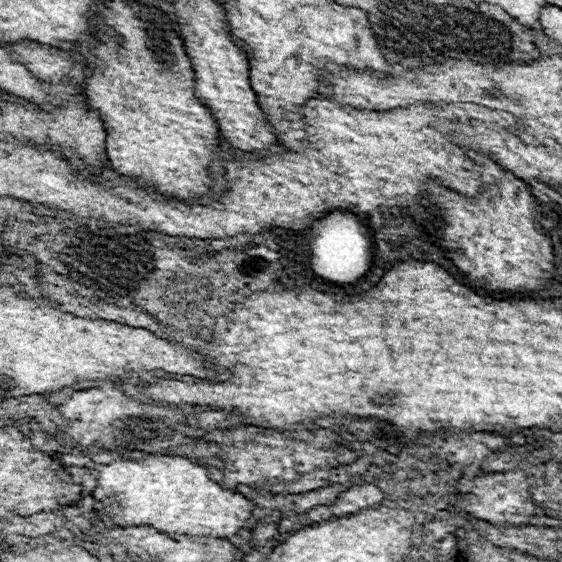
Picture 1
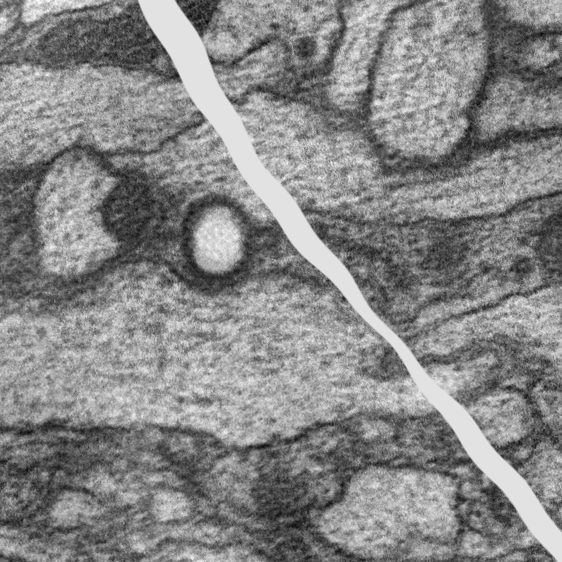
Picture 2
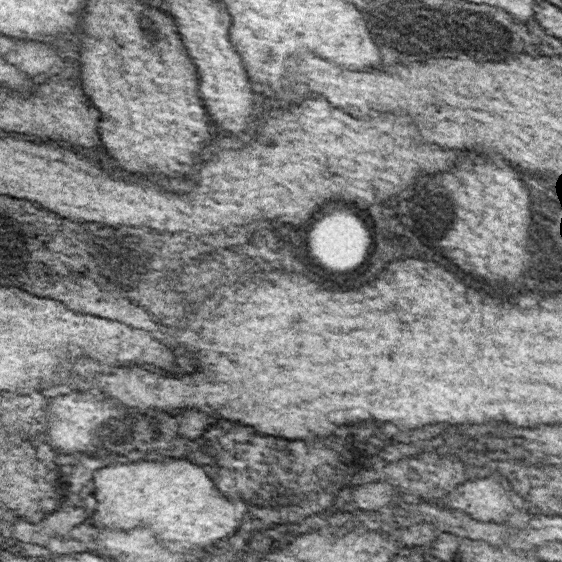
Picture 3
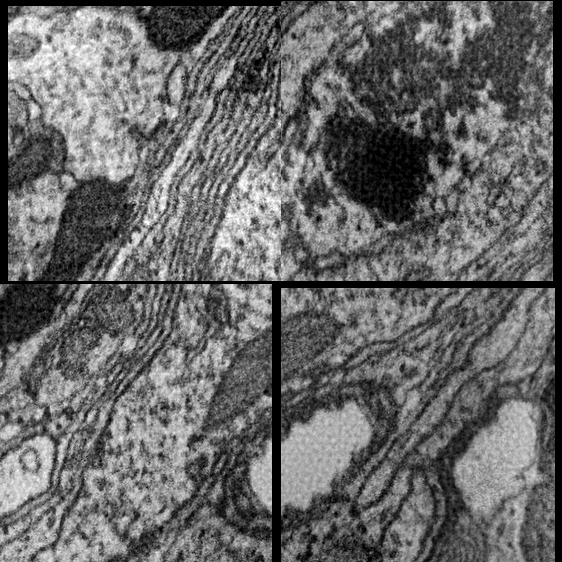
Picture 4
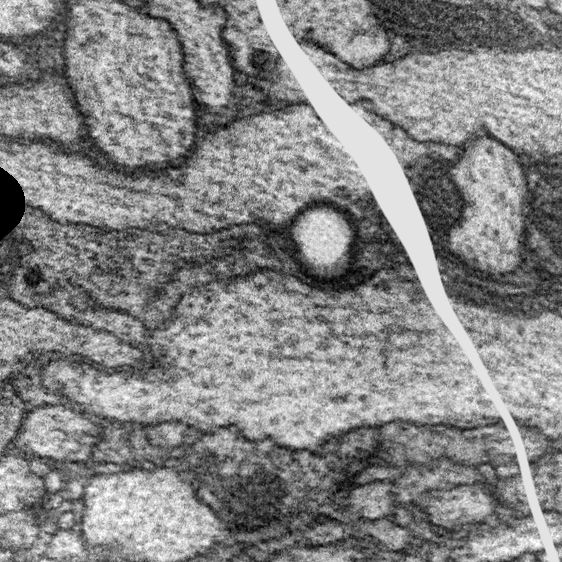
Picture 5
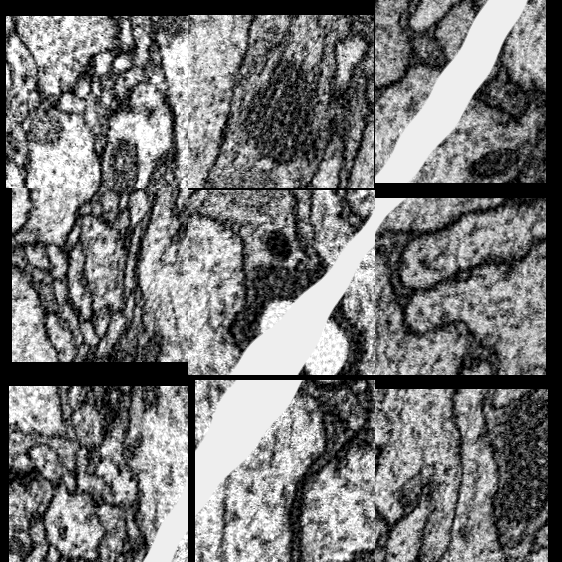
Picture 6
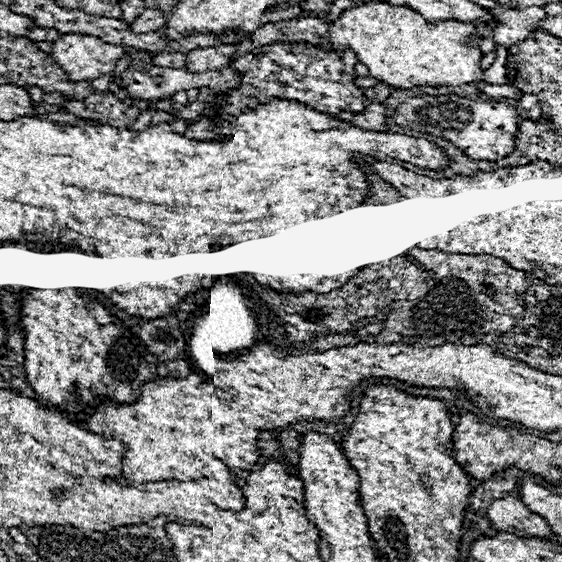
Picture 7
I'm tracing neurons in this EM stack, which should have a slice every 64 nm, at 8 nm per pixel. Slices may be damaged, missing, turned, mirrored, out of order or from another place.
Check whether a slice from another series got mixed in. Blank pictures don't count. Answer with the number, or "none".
4

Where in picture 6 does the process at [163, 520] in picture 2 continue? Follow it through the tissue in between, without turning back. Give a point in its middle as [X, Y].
[59, 337]

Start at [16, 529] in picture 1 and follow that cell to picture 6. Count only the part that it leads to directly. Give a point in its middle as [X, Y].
[24, 95]

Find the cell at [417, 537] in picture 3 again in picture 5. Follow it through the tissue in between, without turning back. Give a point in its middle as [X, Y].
[256, 485]

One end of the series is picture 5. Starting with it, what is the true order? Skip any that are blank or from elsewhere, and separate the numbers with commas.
5, 2, 3, 7, 1, 6

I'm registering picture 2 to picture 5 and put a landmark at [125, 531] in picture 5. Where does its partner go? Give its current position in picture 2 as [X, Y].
[415, 529]

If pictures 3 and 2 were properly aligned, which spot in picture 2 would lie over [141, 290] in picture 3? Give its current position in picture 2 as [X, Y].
[427, 285]

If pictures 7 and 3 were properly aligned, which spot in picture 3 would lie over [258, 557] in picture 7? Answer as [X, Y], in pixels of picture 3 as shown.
[291, 11]

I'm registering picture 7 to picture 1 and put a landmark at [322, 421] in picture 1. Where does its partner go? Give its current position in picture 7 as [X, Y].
[249, 114]

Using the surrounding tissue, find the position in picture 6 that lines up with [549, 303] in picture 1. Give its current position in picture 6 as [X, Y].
[288, 561]

